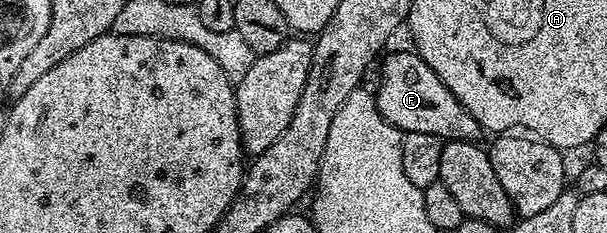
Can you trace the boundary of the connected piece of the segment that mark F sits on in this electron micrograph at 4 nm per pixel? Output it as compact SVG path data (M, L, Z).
M387 52L381 58L382 81L374 94L383 119L405 134L436 135L443 141L474 141L478 136L483 136L482 128L472 115L468 115L466 108L448 91L444 83L440 82L432 67L428 67L428 63L424 63L424 59L417 52L409 52Z

